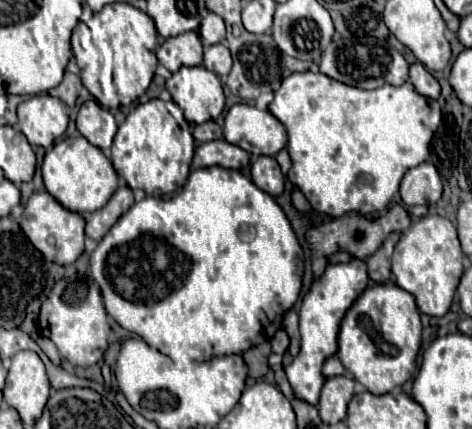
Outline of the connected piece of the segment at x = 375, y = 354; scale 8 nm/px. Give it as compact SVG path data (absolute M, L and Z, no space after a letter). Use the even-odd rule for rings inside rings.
M376 283L363 290L363 294L351 304L347 314L343 316L337 336L337 358L341 360L345 370L349 370L353 378L361 382L371 394L387 394L393 388L401 386L415 370L415 358L420 350L421 336L422 323L419 310L415 306L415 298L393 283Z

